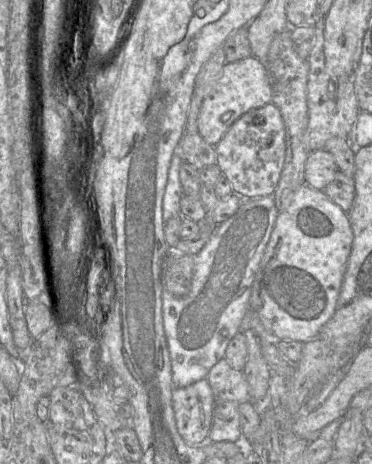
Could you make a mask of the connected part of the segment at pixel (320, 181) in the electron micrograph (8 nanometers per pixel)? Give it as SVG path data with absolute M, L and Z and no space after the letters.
M325 148L312 151L305 165L305 183L315 189L324 190L337 171L335 158L330 152Z

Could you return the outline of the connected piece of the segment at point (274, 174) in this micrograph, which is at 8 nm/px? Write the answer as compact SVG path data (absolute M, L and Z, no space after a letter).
M270 102L265 106L252 109L242 115L215 146L217 165L229 180L233 193L242 198L269 196L278 185L286 155L286 129L279 108Z

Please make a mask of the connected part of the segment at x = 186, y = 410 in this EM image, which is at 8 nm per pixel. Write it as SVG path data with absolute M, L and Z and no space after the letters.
M207 379L172 391L176 426L183 440L193 446L209 441L213 421L214 396Z

